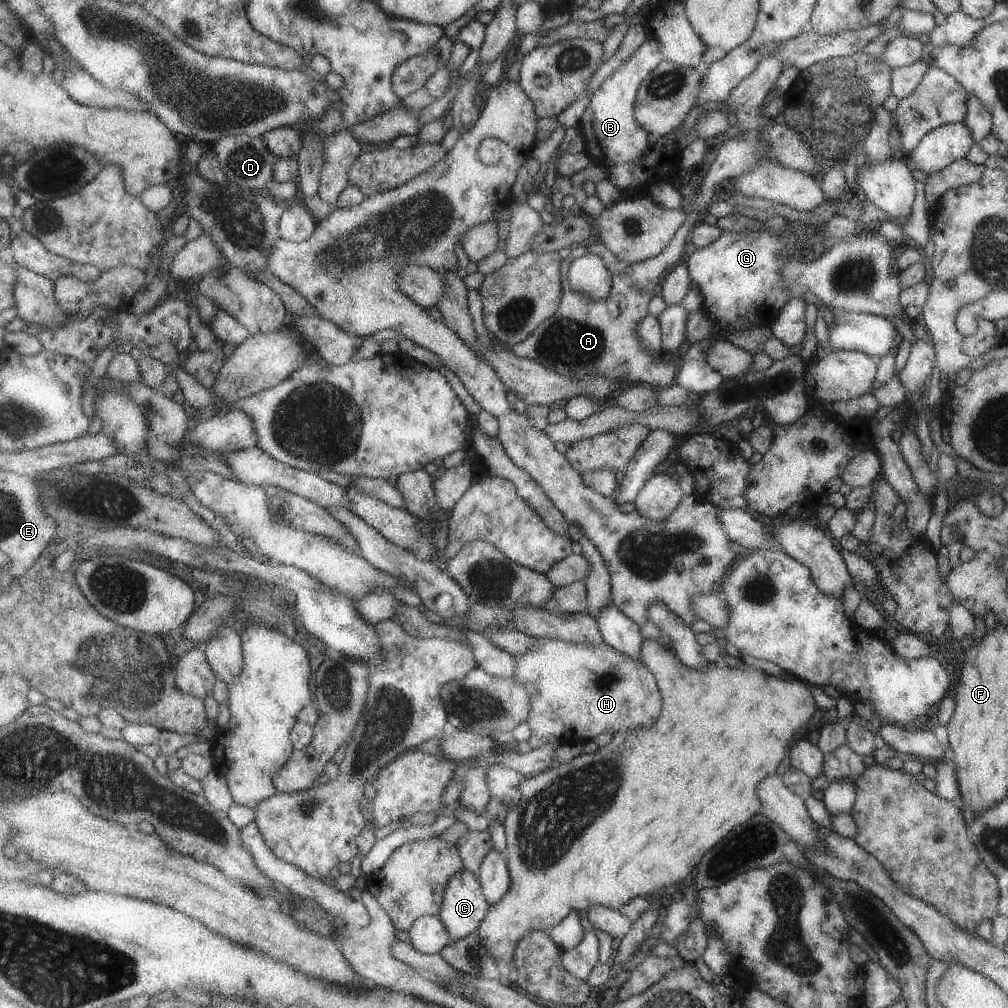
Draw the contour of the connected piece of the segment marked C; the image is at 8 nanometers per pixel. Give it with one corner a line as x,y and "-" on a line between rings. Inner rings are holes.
463,869
460,873
454,874
448,882
444,894
444,904
438,915
448,928
453,940
458,941
477,931
479,925
485,920
485,917
488,916
489,909
491,908
492,905
484,895
484,890
478,875
467,869

